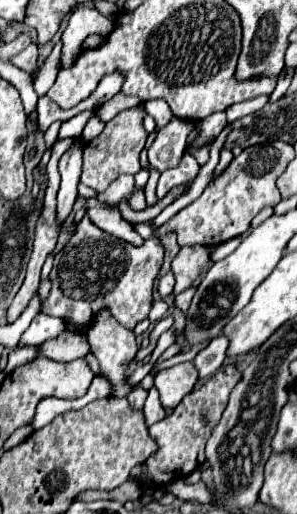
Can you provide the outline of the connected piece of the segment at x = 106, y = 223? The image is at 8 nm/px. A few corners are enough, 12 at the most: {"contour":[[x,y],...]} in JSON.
{"contour":[[90,208],[90,220],[104,232],[142,246],[130,222],[116,208]]}

